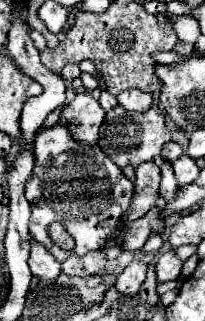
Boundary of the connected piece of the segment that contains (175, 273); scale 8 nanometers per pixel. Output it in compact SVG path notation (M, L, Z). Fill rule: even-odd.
M169 250L163 256L159 256L159 260L157 260L159 284L167 282L167 280L177 280L181 274L181 268L183 268L183 260L179 260L175 250Z

